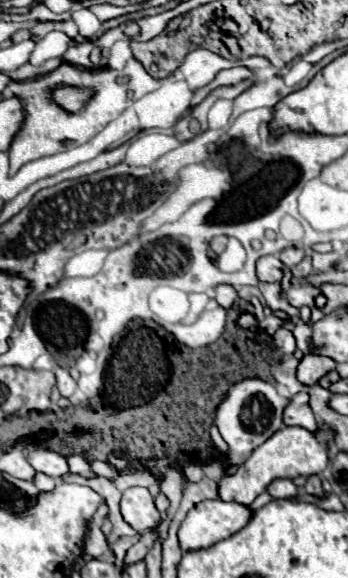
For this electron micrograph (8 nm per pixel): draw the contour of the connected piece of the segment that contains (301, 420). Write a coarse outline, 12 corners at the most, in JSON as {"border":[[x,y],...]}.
{"border":[[298,393],[284,409],[284,425],[316,431],[306,393]]}

